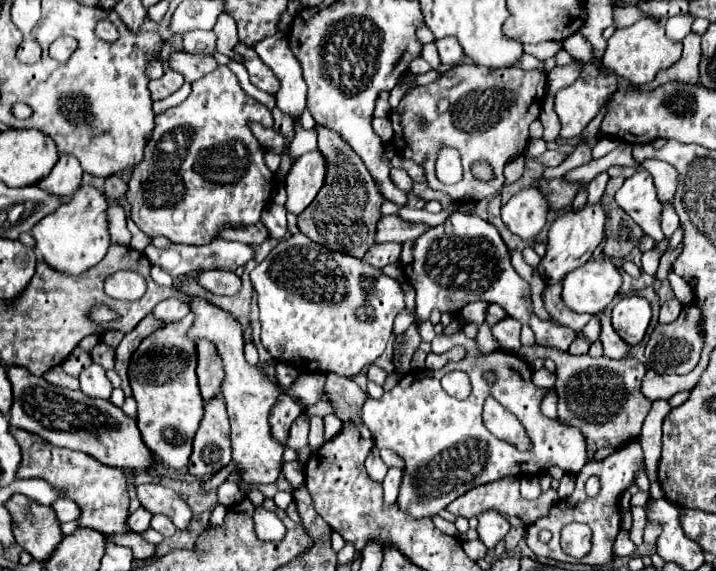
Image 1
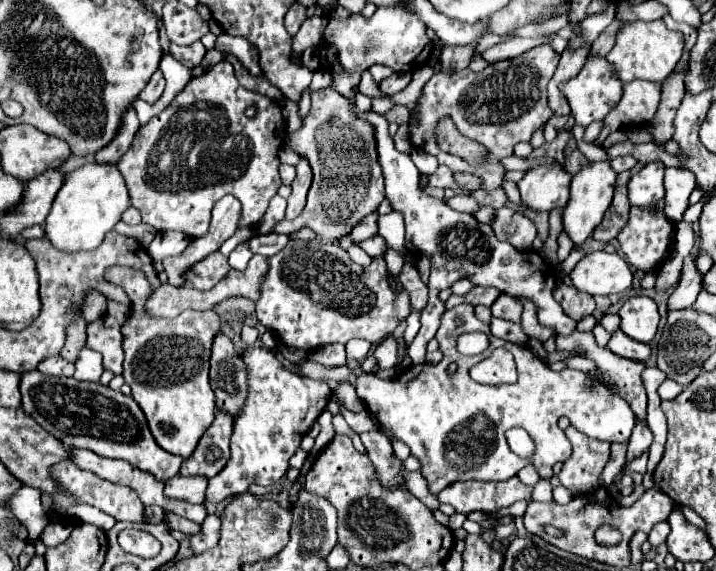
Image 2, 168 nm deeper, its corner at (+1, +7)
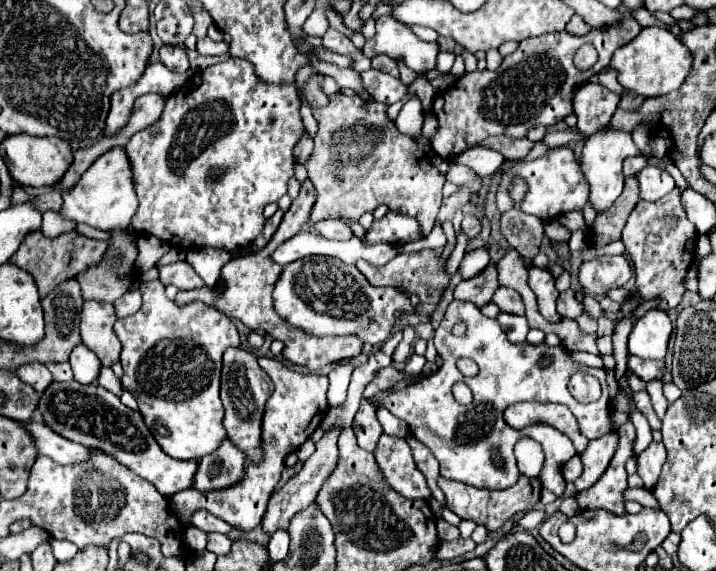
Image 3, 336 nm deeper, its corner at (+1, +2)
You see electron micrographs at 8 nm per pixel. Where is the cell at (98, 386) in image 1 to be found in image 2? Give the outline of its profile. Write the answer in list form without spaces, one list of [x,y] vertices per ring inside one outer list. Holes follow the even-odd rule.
[[[84,347],[76,359],[76,373],[74,379],[78,381],[98,381],[102,375],[102,355],[94,353],[92,349]]]

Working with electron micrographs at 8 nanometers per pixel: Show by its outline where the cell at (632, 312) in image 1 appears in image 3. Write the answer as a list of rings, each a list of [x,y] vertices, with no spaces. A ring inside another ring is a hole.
[[[648,310],[628,336],[628,352],[640,358],[662,360],[672,332],[670,318],[662,310]]]

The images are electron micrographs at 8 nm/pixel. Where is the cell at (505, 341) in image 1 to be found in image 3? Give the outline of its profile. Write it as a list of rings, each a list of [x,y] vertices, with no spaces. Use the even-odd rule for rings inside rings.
[[[498,288],[492,302],[500,308],[500,312],[506,312],[506,314],[516,314],[516,316],[524,316],[524,304],[522,304],[522,298],[516,290],[510,290],[510,288]]]

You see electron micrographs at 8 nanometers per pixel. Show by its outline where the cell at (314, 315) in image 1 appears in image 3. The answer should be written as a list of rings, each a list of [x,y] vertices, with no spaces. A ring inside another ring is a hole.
[[[324,256],[284,266],[272,298],[278,316],[310,336],[356,336],[372,346],[382,344],[390,336],[398,308],[412,310],[410,302],[396,288],[372,286],[356,266]]]

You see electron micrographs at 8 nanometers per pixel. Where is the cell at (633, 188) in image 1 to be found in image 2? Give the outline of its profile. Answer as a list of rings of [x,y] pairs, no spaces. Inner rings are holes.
[[[648,163],[628,183],[628,199],[634,207],[650,207],[664,197],[664,165]]]

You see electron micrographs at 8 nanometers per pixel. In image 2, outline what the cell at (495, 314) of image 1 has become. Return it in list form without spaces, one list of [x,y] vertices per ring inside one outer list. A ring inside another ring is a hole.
[[[476,285],[476,287],[472,287],[466,295],[450,295],[448,297],[448,301],[446,301],[446,309],[450,309],[450,307],[456,307],[456,305],[460,305],[460,303],[470,303],[470,305],[486,305],[486,307],[490,307],[496,299],[498,299],[498,289],[494,289],[494,287],[480,287],[480,285]]]

